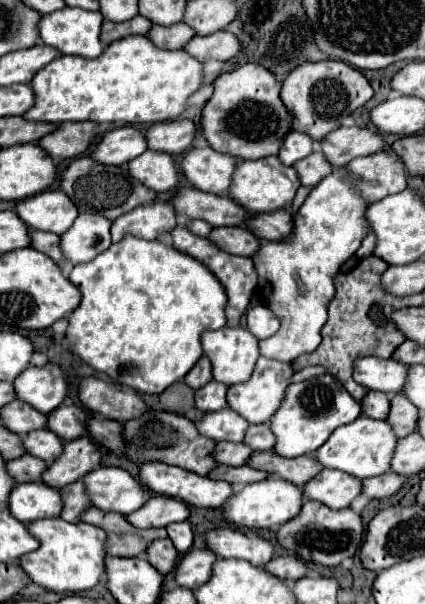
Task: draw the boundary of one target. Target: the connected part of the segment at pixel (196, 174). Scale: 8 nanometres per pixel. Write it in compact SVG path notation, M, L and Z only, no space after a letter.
M211 147L191 149L181 161L181 173L185 173L193 187L215 195L225 195L227 187L231 185L235 163L235 157L217 153Z

